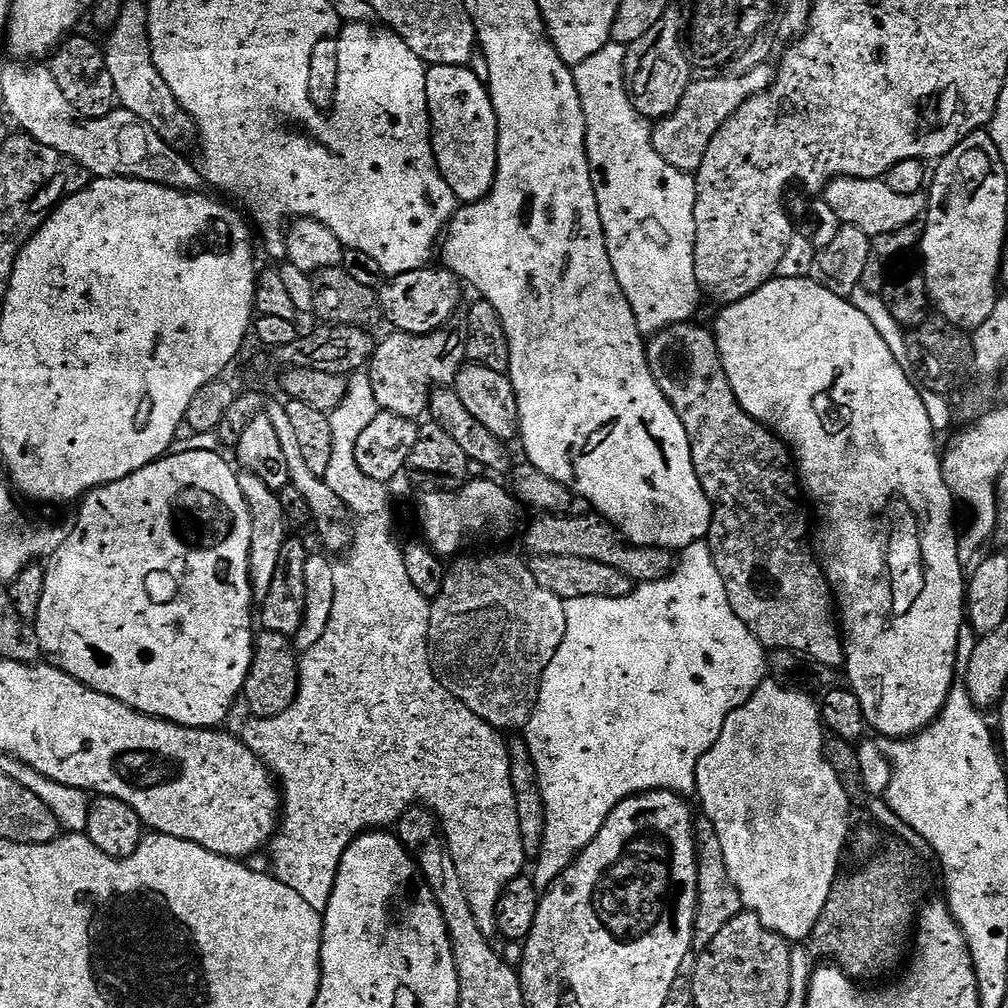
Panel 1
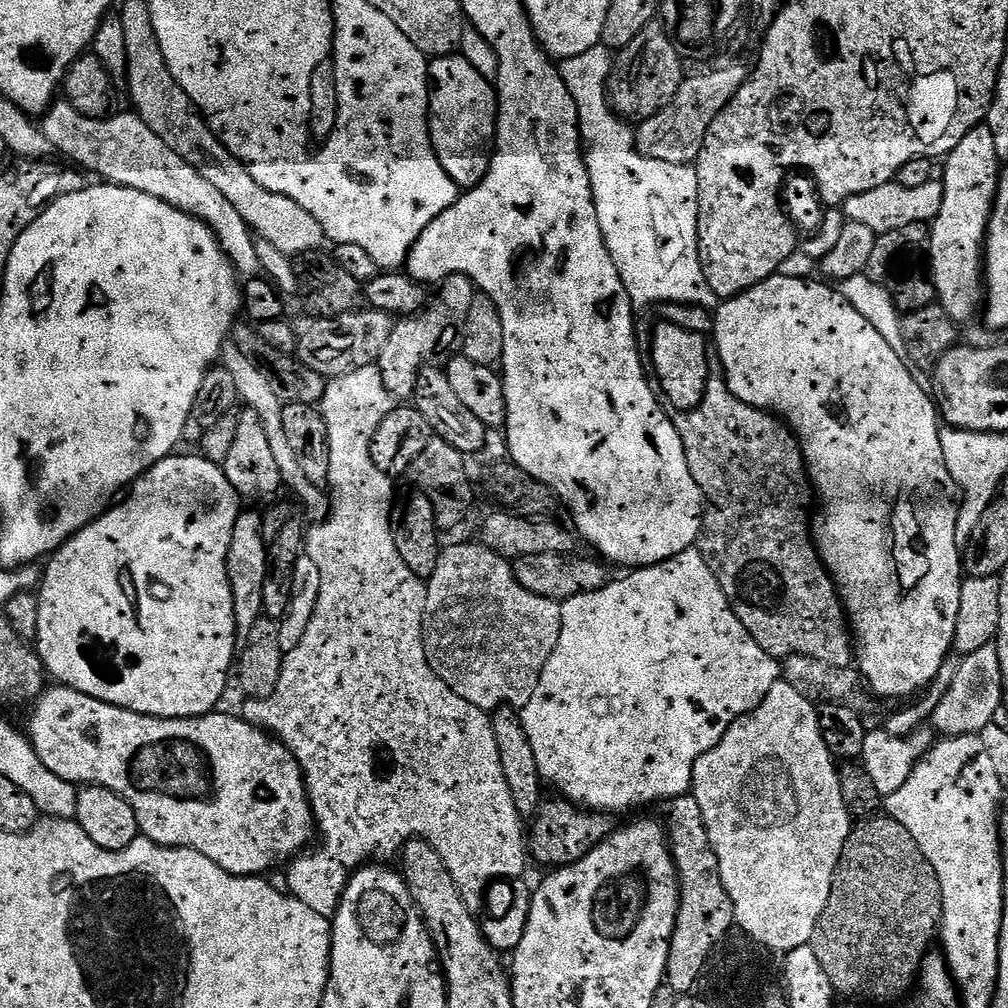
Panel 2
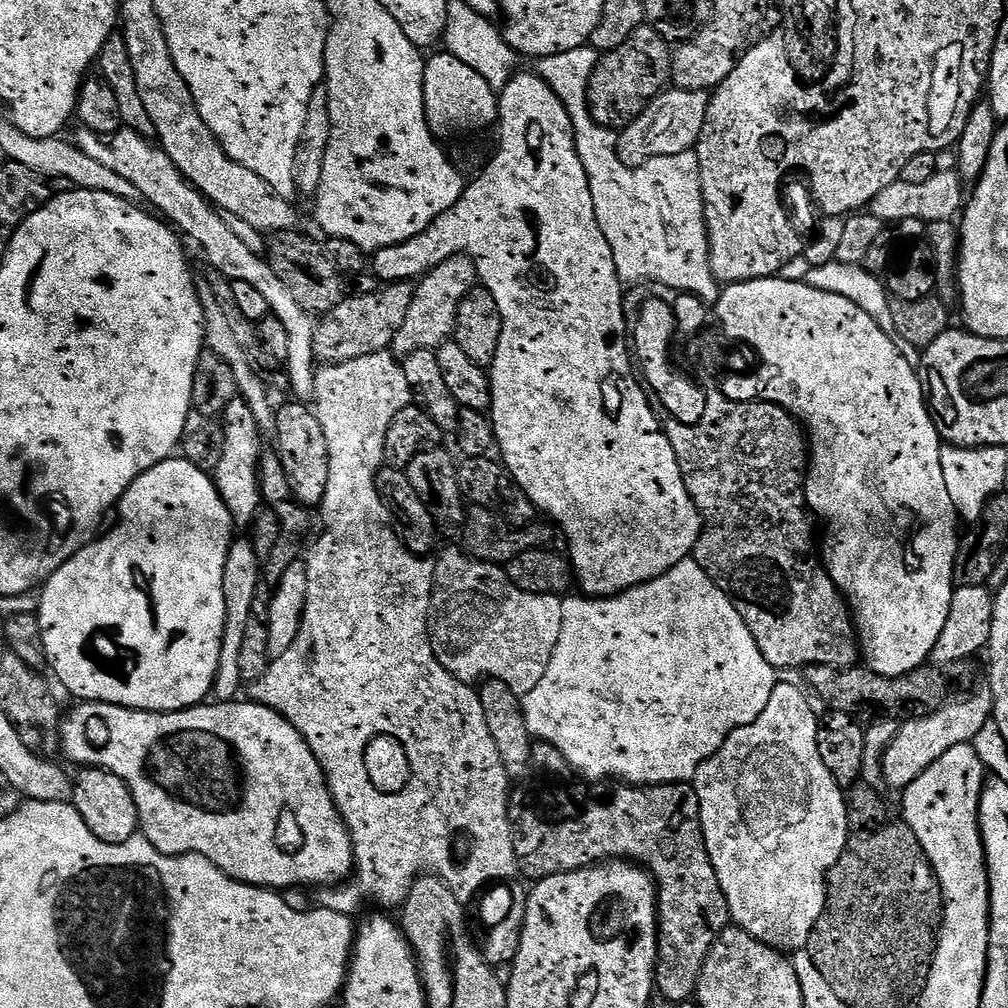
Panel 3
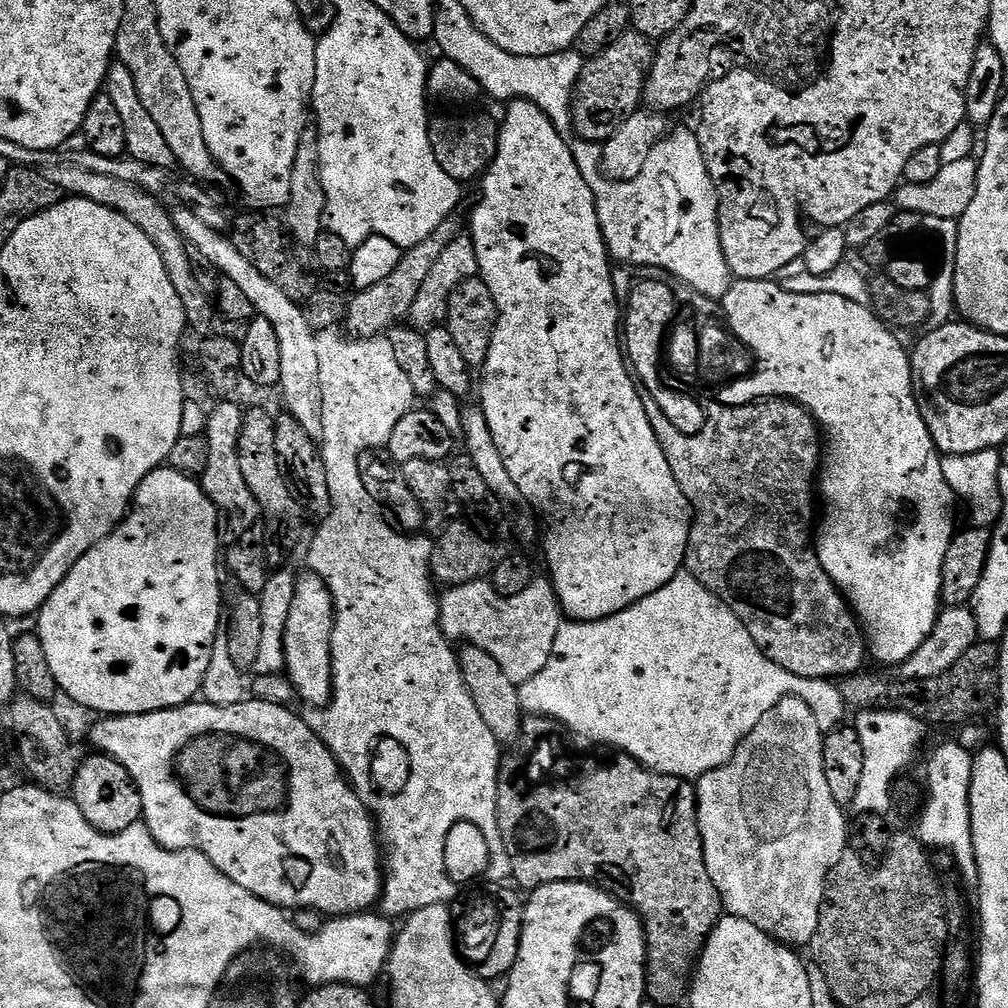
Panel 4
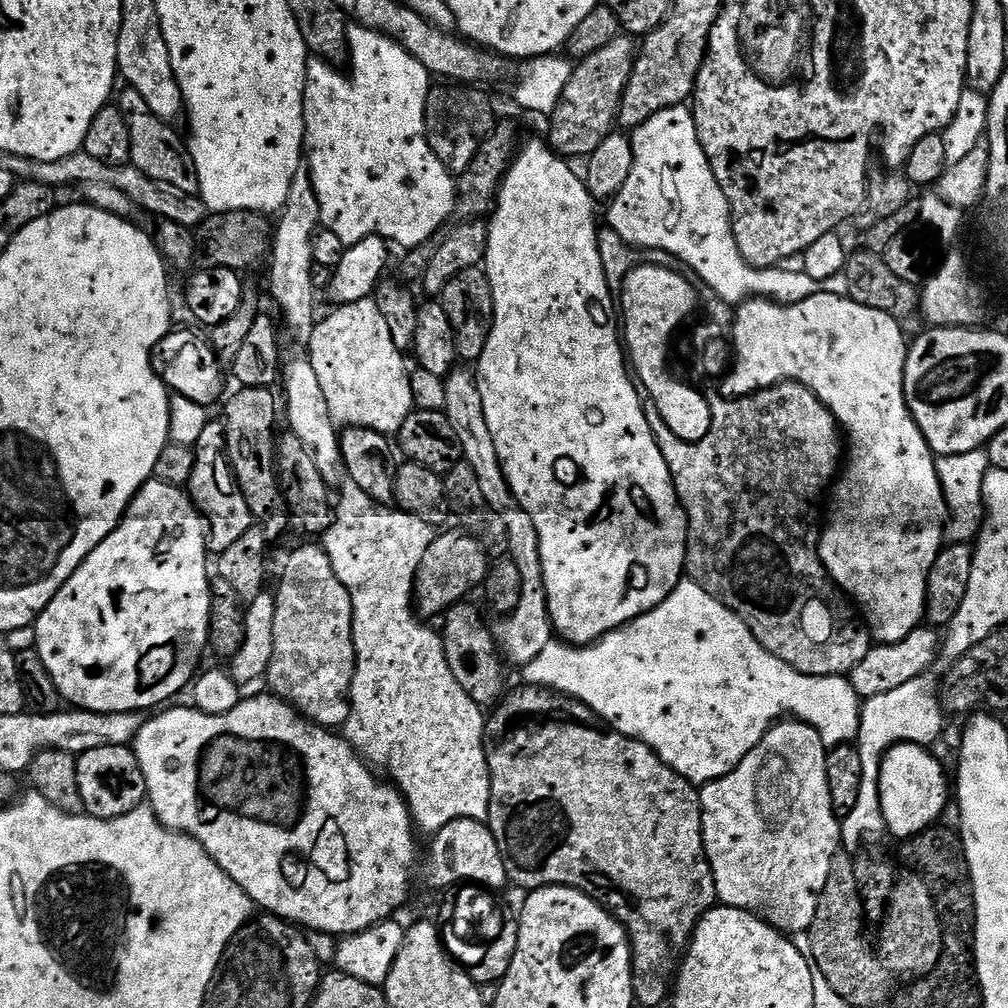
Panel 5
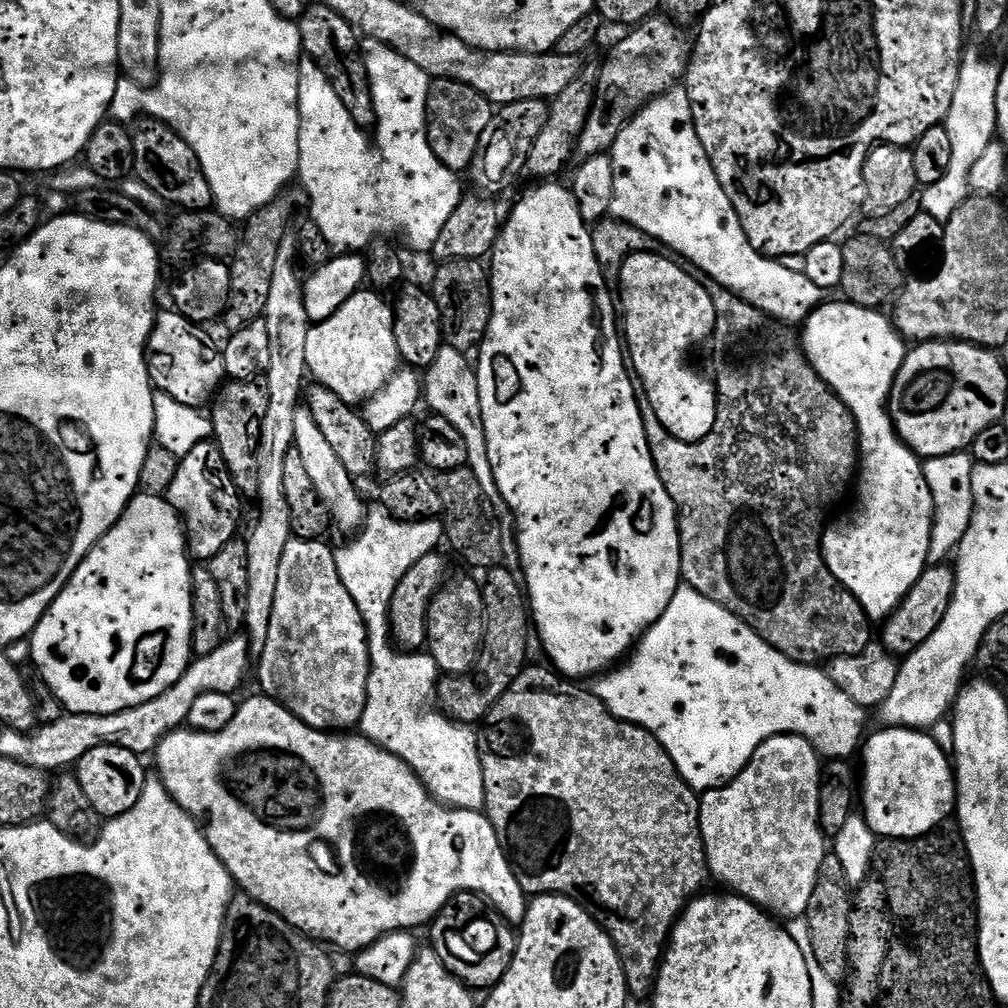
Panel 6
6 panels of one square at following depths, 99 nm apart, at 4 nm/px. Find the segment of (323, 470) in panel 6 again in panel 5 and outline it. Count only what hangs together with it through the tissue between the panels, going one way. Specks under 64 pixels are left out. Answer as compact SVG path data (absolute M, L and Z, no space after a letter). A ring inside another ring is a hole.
M307 358L287 361L282 372L284 396L288 399L288 425L292 433L302 438L302 446L310 450L318 470L324 481L332 486L341 479L342 465L340 462L340 432L338 425L330 418L326 397L322 394L322 386L318 382L318 374L314 374L312 361Z

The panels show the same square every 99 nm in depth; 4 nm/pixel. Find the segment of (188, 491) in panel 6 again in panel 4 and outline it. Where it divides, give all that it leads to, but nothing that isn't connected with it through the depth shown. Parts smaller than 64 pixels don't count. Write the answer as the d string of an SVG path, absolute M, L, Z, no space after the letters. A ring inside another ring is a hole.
M224 398L213 408L207 409L208 427L206 435L210 446L210 459L206 462L206 470L202 477L204 493L216 507L217 513L224 516L232 524L248 526L261 519L260 507L250 494L250 486L246 486L246 478L242 478L242 466L238 462L238 446L240 445L240 431L244 425L245 409L235 404L235 399Z

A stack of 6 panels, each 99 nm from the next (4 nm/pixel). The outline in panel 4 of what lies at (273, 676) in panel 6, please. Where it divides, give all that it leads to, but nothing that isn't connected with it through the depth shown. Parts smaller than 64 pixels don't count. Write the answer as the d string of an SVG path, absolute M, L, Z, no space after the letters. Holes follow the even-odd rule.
M311 570L301 571L296 578L294 586L294 602L290 602L290 618L286 618L286 638L284 649L286 650L286 662L284 672L287 680L292 684L292 691L300 696L312 708L322 708L332 699L332 651L330 650L330 638L332 637L332 601L319 576Z

